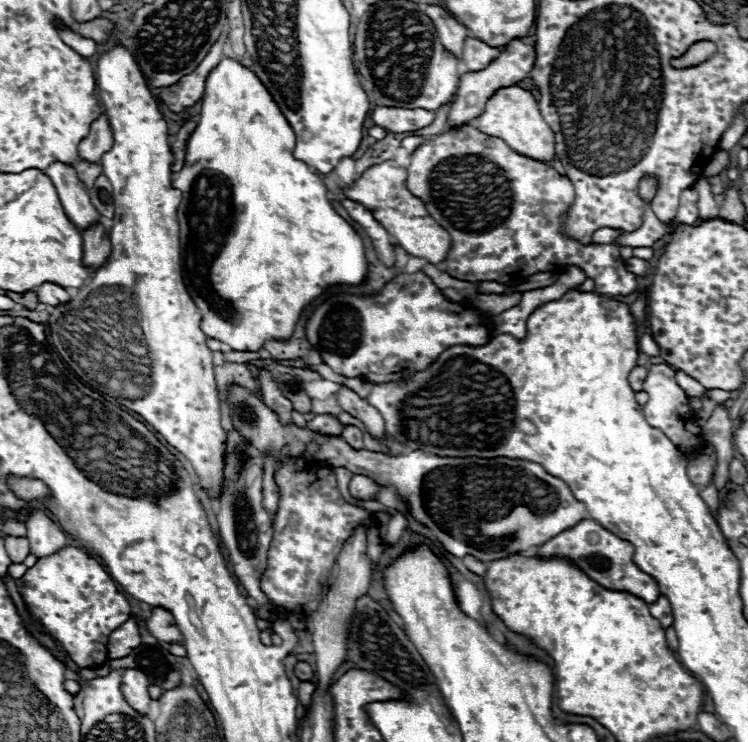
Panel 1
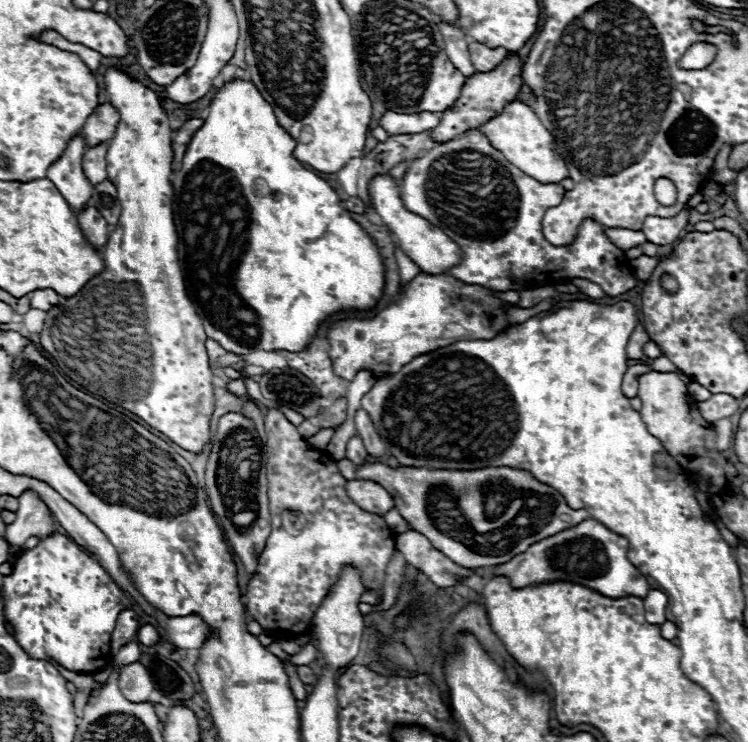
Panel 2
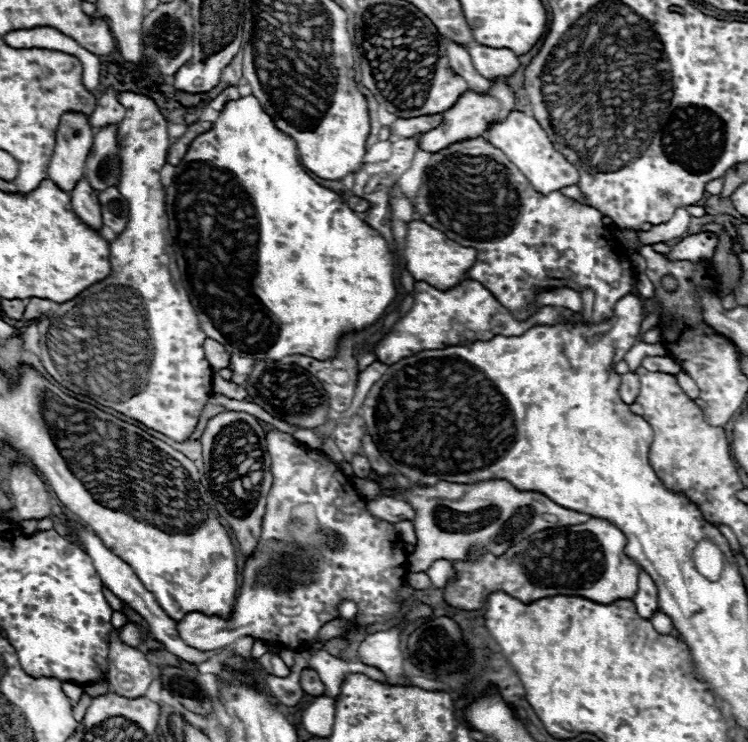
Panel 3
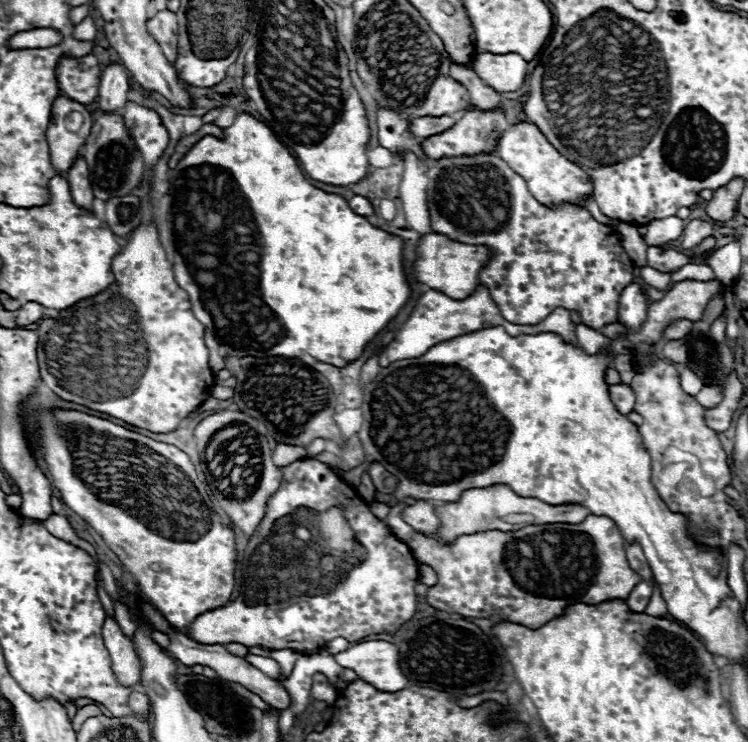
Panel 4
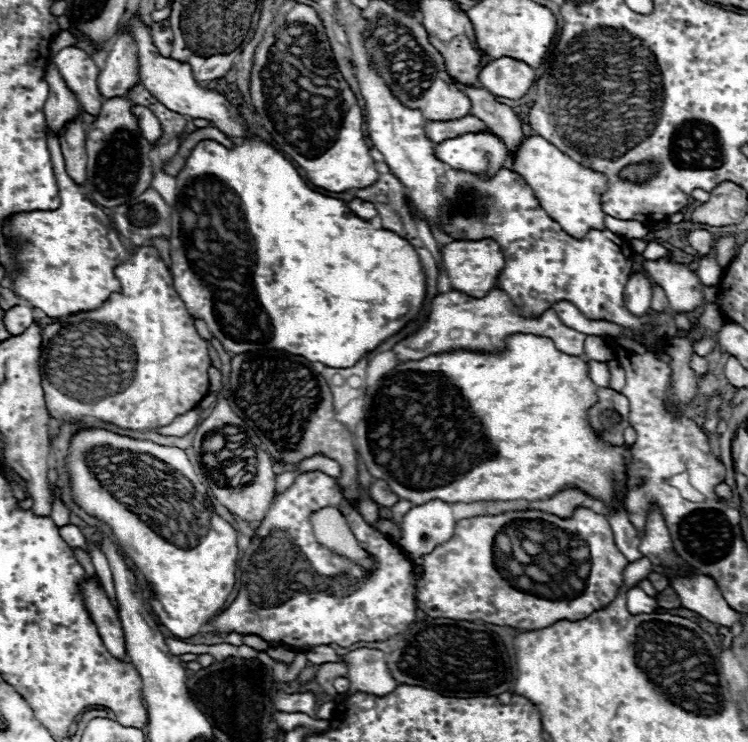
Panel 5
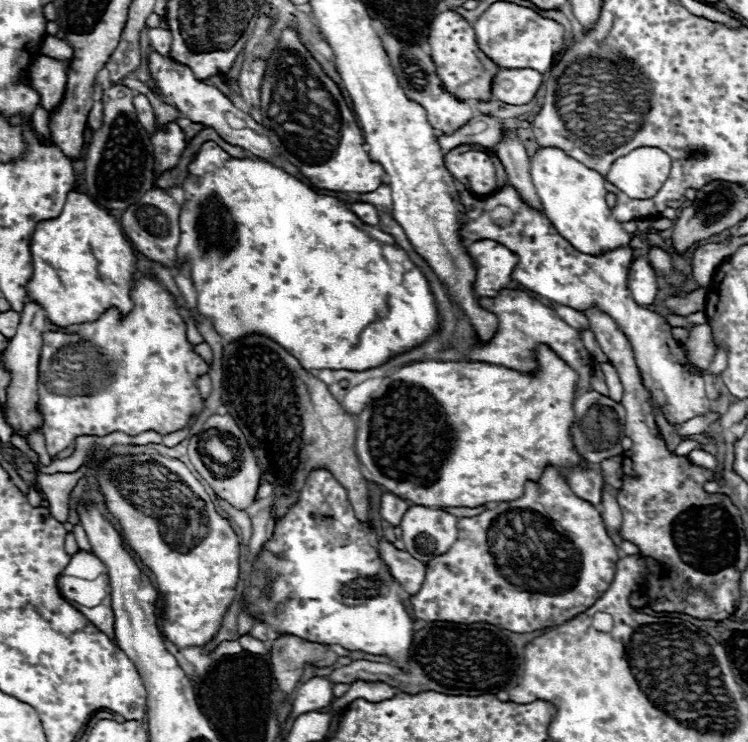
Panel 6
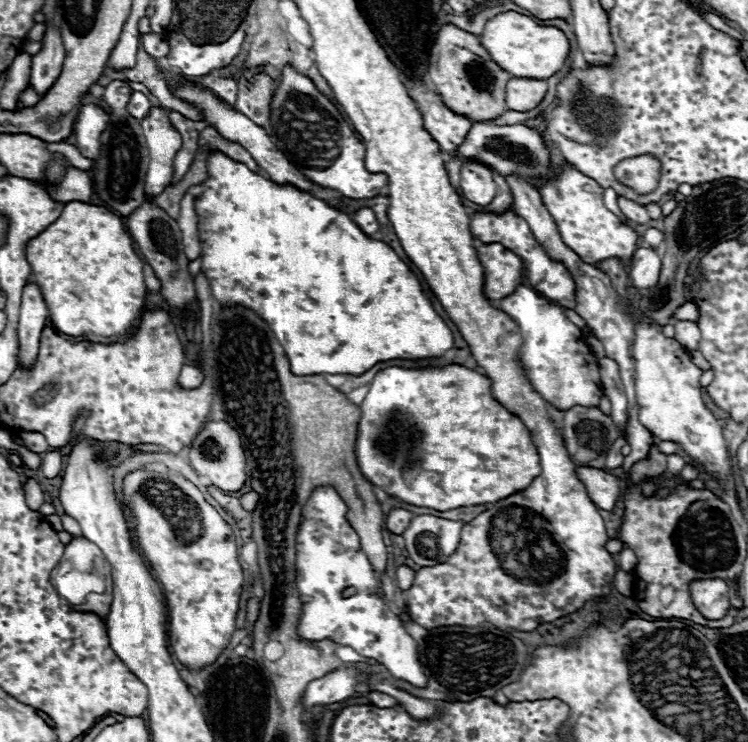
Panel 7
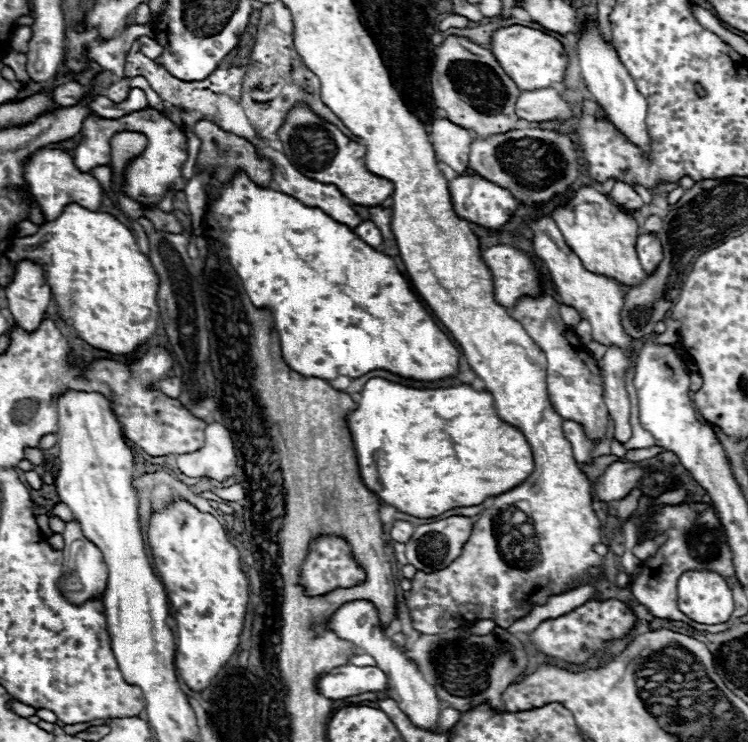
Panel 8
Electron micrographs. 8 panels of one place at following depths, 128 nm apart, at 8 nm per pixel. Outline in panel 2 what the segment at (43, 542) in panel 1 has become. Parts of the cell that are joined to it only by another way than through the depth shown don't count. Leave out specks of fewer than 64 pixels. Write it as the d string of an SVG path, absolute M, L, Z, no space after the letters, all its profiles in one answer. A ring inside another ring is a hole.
M26 490L22 496L18 496L16 522L8 524L8 528L6 528L8 544L22 546L30 536L46 538L52 532L54 532L52 512L44 504L44 500L36 492L30 492L30 490Z

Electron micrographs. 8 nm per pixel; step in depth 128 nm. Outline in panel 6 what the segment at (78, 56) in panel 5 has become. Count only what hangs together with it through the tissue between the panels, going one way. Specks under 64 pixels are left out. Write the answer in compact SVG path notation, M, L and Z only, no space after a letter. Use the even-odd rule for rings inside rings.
M44 36L44 40L42 40L38 50L44 56L52 56L52 58L60 58L60 60L72 58L72 48L64 40L60 40L56 36ZM94 84L92 98L94 98L94 104L88 114L88 128L98 130L102 126L102 86L100 84Z

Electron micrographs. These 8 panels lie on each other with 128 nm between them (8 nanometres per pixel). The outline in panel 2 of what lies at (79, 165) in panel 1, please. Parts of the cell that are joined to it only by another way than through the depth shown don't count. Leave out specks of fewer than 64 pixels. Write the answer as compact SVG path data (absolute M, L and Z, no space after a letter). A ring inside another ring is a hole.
M102 142L102 144L90 148L84 154L82 168L84 168L84 174L90 180L90 184L100 184L102 180L108 178L108 172L106 172L106 152L108 152L108 142Z

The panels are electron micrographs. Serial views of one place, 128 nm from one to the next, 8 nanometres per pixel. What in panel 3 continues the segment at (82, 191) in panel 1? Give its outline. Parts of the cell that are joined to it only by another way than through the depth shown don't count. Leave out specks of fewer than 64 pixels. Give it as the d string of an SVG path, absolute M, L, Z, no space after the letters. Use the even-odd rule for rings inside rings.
M64 112L60 116L48 178L68 194L84 176L84 162L92 148L92 138L94 130L90 128L86 114Z

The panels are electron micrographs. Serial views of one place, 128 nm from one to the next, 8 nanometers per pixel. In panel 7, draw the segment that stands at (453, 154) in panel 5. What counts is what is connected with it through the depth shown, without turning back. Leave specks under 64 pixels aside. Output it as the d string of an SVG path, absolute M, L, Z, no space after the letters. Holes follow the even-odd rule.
M460 156L452 158L446 164L446 170L450 184L464 200L478 206L488 206L496 196L502 196L502 212L512 208L512 190L498 172Z

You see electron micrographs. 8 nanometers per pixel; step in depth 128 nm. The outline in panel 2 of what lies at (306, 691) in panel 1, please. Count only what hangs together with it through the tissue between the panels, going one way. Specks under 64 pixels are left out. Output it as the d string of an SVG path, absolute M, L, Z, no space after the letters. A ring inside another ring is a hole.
M290 666L286 672L288 672L288 676L290 676L290 686L292 686L294 696L296 696L298 700L306 700L306 690L304 690L304 684L298 680L298 672L296 672L296 668Z

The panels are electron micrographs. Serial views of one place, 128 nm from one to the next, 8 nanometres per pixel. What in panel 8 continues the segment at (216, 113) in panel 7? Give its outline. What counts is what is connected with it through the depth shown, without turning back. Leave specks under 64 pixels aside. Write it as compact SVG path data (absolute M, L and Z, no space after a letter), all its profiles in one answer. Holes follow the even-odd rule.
M254 140L252 144L260 150L262 156L266 156L266 158L272 160L272 180L278 184L278 186L274 186L278 192L288 194L288 196L294 196L296 200L300 200L302 204L306 204L306 206L310 206L310 208L320 208L320 210L326 212L330 218L338 220L340 224L346 224L350 230L354 230L354 228L362 222L360 216L352 210L350 202L342 196L342 192L340 192L338 188L334 188L332 184L320 184L320 182L316 182L316 180L310 180L310 178L302 176L302 174L300 174L300 172L298 172L288 160L286 160L284 154L280 154L280 152L268 148L268 146L264 146L262 142L256 142L256 140Z

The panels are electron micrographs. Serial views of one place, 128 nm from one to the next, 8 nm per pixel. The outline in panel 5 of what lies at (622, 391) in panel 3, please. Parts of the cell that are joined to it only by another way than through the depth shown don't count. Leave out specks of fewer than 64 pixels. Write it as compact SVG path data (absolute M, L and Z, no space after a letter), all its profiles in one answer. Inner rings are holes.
M596 388L596 404L588 410L588 422L594 432L604 434L606 444L622 446L624 444L624 430L628 428L628 412L630 404L626 396L610 390L610 388Z

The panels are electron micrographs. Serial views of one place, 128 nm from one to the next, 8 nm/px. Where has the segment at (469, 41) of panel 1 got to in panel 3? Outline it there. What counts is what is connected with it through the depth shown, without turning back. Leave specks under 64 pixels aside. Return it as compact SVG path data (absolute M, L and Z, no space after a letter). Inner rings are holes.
M472 44L468 52L476 72L492 82L498 78L514 76L514 72L520 66L518 56L508 48L488 48L480 44Z

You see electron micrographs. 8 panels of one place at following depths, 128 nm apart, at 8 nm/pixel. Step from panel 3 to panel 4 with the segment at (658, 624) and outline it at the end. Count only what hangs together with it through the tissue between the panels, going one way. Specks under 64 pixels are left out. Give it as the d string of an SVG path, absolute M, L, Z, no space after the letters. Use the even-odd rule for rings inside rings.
M654 580L654 596L646 608L646 614L650 614L650 616L664 616L666 614L666 602L662 600L662 594L658 592L656 580Z

